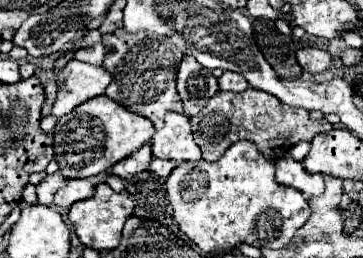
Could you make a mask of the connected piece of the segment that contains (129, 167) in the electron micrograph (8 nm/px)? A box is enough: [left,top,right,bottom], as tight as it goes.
[110,142,152,178]

